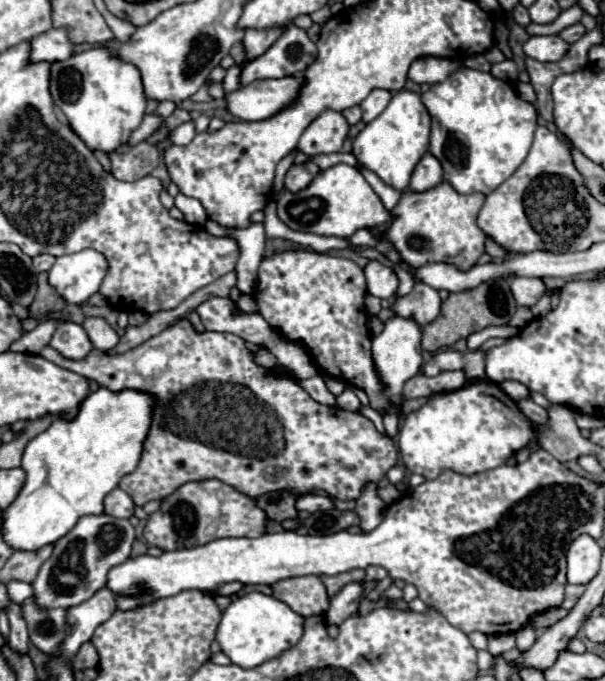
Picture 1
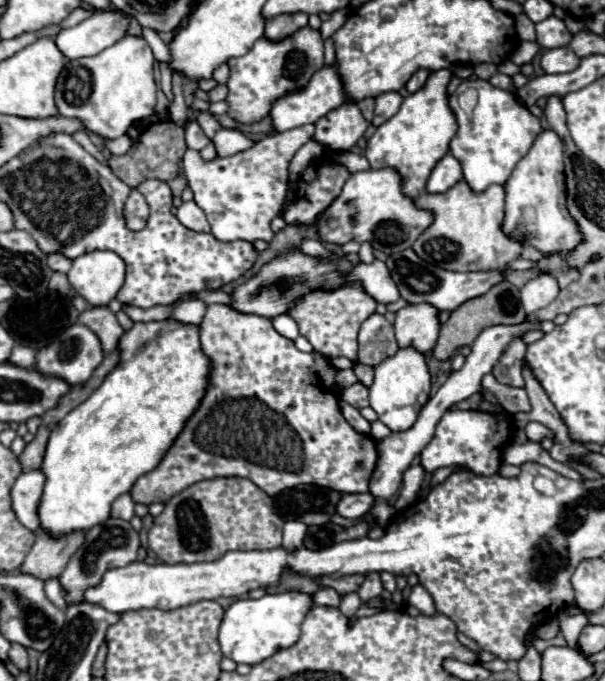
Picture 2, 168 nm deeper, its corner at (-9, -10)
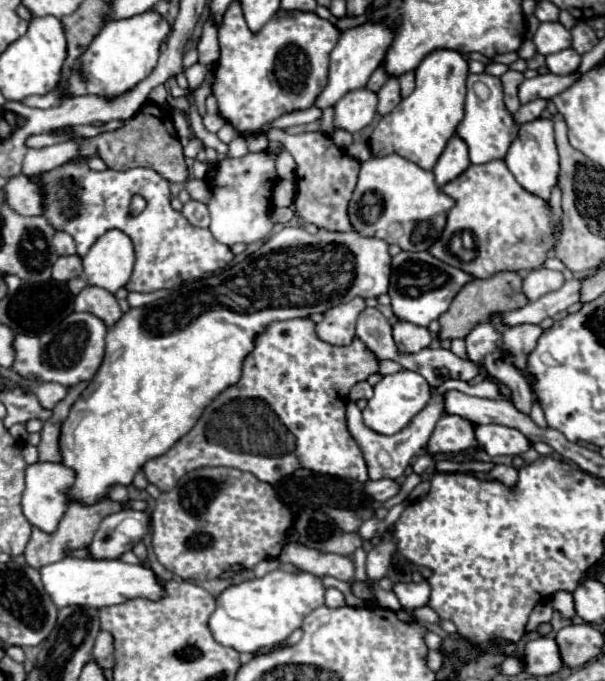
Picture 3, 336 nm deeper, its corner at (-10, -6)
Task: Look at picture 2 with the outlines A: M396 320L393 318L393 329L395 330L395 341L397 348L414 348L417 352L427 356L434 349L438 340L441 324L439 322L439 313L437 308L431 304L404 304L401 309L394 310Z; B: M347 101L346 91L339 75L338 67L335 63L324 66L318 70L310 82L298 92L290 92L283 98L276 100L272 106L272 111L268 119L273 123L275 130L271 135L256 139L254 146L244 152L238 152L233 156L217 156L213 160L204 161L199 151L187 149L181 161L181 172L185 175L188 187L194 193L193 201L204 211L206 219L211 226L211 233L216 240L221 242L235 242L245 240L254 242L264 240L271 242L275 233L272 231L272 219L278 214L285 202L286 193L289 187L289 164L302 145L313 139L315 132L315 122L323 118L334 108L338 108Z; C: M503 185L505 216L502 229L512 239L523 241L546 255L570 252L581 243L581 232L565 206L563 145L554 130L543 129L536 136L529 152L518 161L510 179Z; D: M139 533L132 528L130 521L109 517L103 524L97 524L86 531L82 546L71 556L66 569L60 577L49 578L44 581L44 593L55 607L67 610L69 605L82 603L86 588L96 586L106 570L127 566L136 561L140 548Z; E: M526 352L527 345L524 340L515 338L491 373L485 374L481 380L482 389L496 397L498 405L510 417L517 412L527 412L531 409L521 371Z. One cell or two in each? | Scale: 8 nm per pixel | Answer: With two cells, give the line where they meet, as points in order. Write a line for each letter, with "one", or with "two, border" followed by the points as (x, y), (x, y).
A: one
B: two, border (314, 125), (308, 123), (275, 132)
C: one
D: two, border (59, 577), (59, 581), (66, 592), (66, 601), (69, 604)
E: two, border (491, 372), (502, 383), (523, 388)

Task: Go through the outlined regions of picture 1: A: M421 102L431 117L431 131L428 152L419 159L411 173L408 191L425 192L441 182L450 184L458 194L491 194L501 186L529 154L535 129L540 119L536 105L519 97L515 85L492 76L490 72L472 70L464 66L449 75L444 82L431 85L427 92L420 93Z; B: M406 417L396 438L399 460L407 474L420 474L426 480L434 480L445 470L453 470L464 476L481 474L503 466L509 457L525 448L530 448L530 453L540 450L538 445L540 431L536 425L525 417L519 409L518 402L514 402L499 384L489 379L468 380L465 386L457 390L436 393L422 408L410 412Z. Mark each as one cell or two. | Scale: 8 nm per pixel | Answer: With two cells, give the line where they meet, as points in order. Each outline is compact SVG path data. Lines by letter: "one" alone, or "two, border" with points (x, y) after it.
A: two, border (428, 150), (440, 163), (442, 180)
B: one

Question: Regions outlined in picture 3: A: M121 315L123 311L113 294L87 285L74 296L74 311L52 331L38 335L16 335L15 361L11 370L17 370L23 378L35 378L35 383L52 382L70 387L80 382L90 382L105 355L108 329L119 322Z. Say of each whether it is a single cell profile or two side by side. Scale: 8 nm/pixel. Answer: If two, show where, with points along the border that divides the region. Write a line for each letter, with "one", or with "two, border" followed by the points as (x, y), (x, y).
A: two, border (73, 311), (92, 313), (108, 328)

